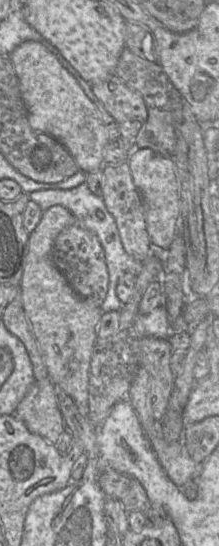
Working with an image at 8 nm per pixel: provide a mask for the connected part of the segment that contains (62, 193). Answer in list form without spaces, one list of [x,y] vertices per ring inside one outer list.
[[[82,183],[81,185],[69,190],[38,190],[28,194],[28,196],[31,201],[40,206],[43,212],[54,205],[62,205],[66,207],[88,230],[96,234],[103,247],[109,273],[108,293],[100,308],[103,313],[120,310],[123,303],[116,294],[116,286],[119,278],[126,272],[130,272],[133,275],[138,276],[142,271],[143,264],[136,261],[125,251],[116,221],[108,211],[103,198],[94,195],[86,183]]]

